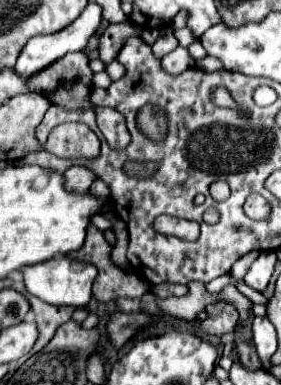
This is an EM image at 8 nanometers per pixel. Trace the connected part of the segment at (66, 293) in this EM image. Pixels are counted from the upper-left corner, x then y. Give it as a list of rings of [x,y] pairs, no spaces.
[[[54,257],[44,263],[36,263],[32,267],[22,269],[24,275],[24,285],[26,291],[42,299],[44,303],[50,305],[68,305],[68,307],[86,307],[90,303],[90,289],[92,281],[96,277],[96,267],[92,263],[84,263],[78,259],[68,259],[68,257]]]

